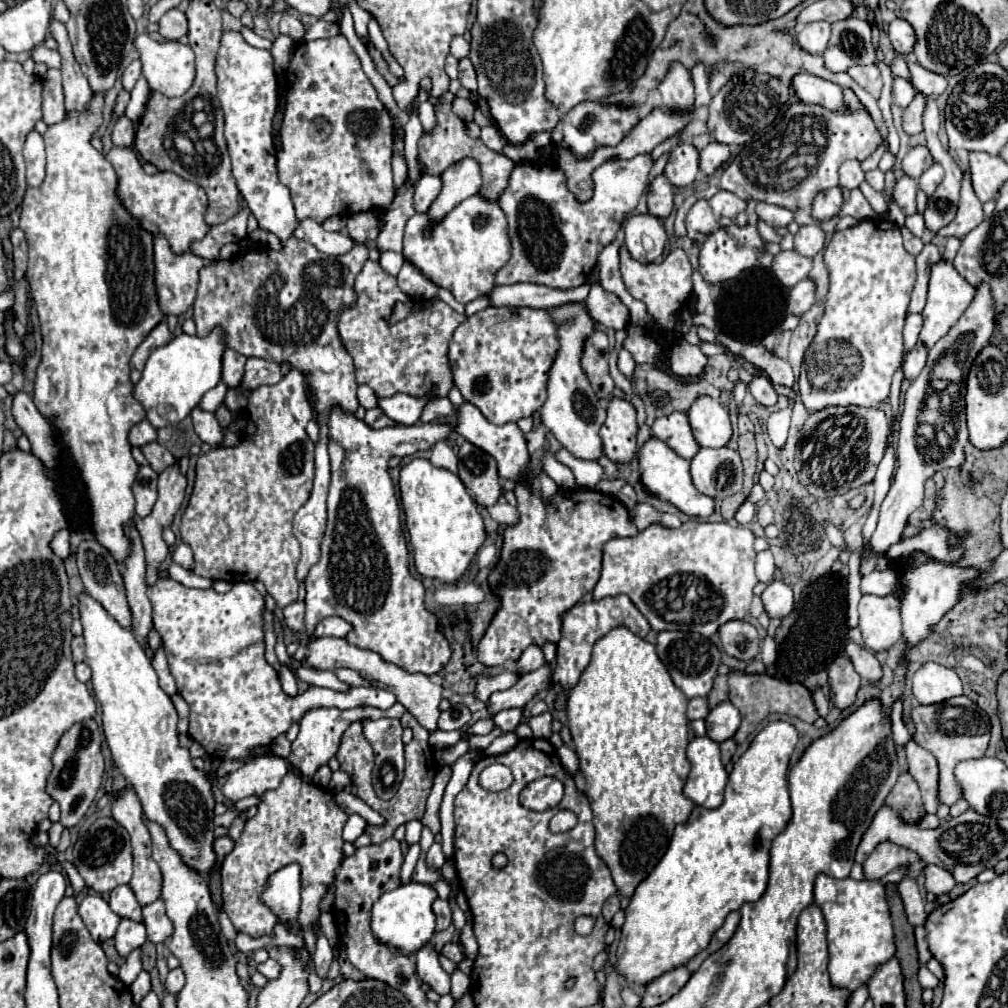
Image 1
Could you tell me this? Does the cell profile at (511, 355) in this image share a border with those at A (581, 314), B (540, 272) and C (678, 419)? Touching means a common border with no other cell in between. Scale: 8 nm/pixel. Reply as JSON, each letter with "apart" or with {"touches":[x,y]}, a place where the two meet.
{"A":{"touches":[552,361]},"B":"apart","C":"apart"}

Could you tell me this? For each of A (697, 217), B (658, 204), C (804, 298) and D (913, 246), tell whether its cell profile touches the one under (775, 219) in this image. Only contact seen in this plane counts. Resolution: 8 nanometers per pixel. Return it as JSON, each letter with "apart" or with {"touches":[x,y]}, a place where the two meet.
{"A":"apart","B":"apart","C":"apart","D":"apart"}

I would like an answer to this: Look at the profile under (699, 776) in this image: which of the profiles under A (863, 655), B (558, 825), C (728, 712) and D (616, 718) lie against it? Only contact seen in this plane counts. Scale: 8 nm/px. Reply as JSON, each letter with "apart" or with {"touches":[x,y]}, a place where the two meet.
{"A":"apart","B":"apart","C":{"touches":[712,739]},"D":{"touches":[687,776]}}

